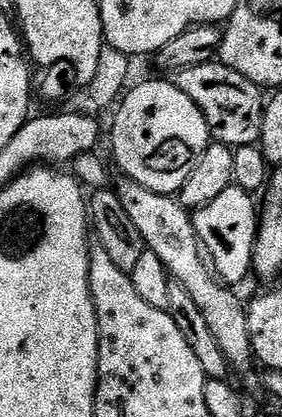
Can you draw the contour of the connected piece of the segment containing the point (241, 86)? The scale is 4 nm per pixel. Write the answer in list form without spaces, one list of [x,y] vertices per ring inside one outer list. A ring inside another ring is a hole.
[[[221,62],[179,68],[176,76],[178,89],[188,94],[188,98],[192,98],[192,102],[196,102],[199,110],[206,115],[213,139],[217,143],[242,148],[246,144],[258,144],[261,141],[264,92],[259,85]]]

